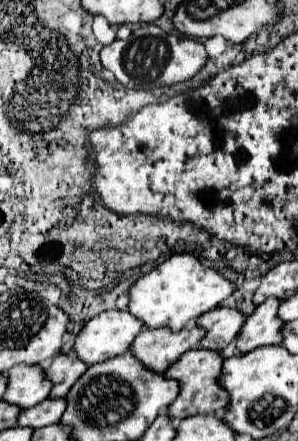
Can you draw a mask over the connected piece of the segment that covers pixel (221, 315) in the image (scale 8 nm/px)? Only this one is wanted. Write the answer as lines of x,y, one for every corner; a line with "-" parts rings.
217,307
205,315
199,317
199,325
207,329
205,339
201,341
201,347
213,349
213,351
223,351
239,333
241,325
245,323
243,313
231,307

